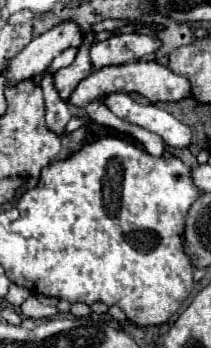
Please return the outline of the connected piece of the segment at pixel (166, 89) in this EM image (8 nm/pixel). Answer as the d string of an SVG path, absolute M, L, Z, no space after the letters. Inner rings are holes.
M135 61L127 65L117 65L117 67L103 67L83 79L71 94L68 102L77 106L85 107L88 103L105 97L107 93L115 91L125 91L125 93L139 93L147 97L149 101L179 101L189 95L189 83L185 77L175 75L169 71L165 65L159 65L157 61Z

